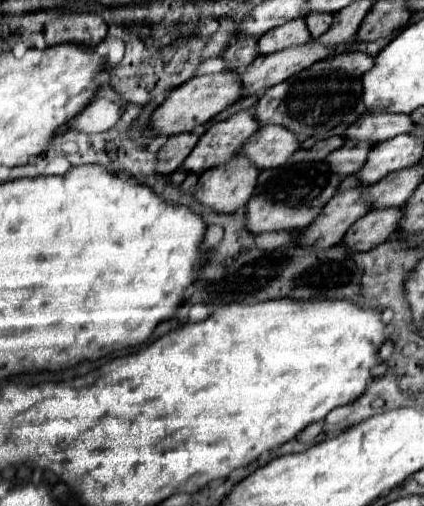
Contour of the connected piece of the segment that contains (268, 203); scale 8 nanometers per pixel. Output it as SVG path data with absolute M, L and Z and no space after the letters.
M305 162L305 164L291 164L275 170L263 170L257 178L257 186L253 196L245 206L245 226L251 234L261 232L279 232L279 230L293 230L311 224L321 208L329 202L339 186L339 176L329 172L325 162Z

